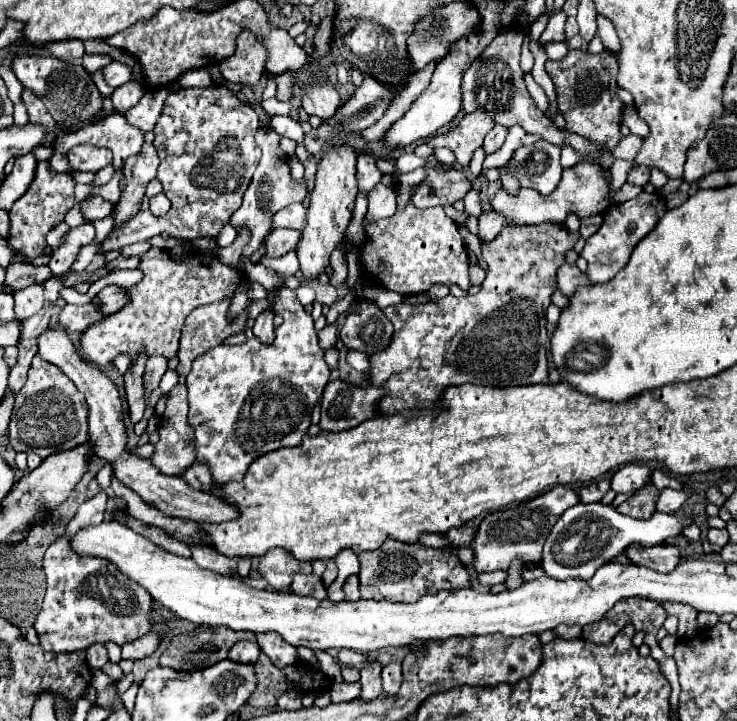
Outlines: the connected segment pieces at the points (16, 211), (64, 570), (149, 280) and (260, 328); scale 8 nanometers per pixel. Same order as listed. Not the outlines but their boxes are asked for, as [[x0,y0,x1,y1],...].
[[7,162,75,264],[33,492,153,652],[79,248,245,368],[253,286,281,344]]

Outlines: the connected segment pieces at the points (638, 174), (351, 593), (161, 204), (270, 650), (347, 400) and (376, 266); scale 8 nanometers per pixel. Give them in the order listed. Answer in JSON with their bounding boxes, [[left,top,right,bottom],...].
[[627,166,649,186],[343,574,361,600],[149,192,169,216],[257,632,297,668],[321,380,383,430],[361,202,471,296]]

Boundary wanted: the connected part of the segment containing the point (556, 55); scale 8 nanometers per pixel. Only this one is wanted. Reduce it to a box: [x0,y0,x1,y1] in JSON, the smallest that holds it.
[543,42,568,60]

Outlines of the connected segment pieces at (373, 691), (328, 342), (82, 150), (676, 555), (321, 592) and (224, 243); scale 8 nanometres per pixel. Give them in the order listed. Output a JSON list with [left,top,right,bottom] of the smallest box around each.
[[359,662,383,702],[319,324,337,350],[67,144,111,172],[625,544,683,572],[291,572,327,600],[217,223,236,247]]

